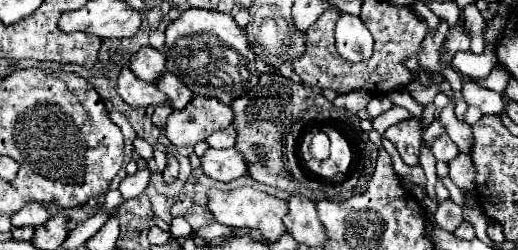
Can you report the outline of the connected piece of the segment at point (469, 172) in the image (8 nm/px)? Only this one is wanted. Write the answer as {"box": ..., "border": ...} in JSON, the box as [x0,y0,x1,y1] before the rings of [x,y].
{"box":[449,154,475,192],"border":[[[459,154],[449,162],[449,178],[463,190],[469,192],[473,190],[475,182],[475,166],[471,162],[469,154]]]}

